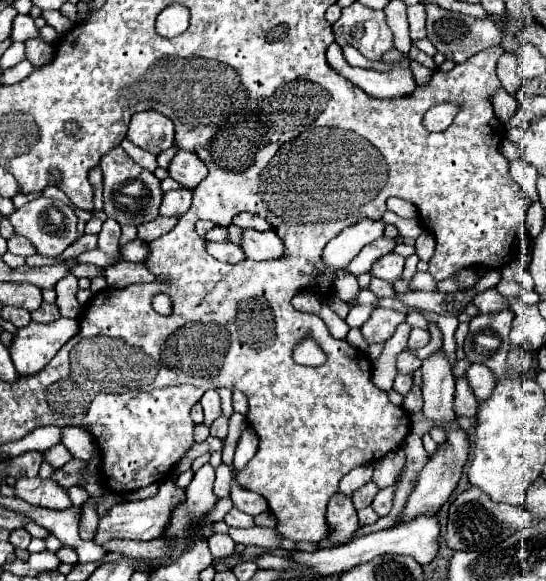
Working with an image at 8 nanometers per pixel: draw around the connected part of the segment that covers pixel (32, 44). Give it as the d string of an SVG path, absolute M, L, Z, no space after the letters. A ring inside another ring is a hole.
M36 38L36 40L26 42L26 58L32 62L32 66L36 66L36 68L46 66L52 56L54 56L54 48L50 44L46 44L44 40Z

